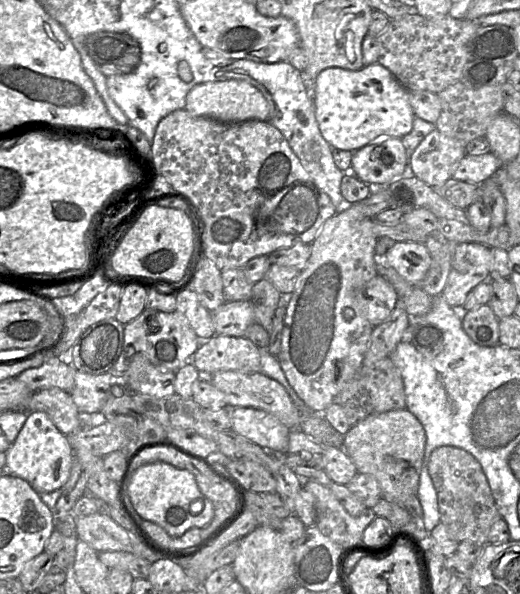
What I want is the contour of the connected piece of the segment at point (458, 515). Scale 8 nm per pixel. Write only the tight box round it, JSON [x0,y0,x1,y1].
[427,446,501,546]

